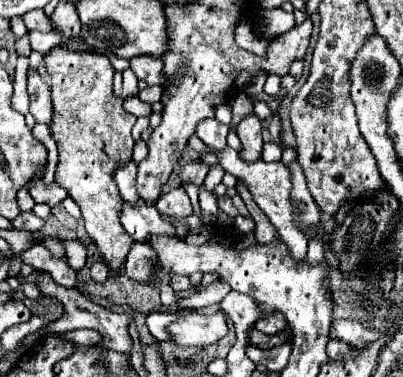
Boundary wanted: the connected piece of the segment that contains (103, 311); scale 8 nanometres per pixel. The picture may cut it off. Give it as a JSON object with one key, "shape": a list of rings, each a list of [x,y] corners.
{"shape":[[[35,270],[35,272],[31,272],[31,274],[25,278],[25,282],[37,284],[37,288],[39,288],[39,292],[41,292],[43,296],[57,298],[57,300],[63,304],[67,318],[59,318],[59,320],[47,324],[47,326],[43,326],[39,332],[31,332],[29,336],[25,336],[21,341],[23,348],[30,348],[41,336],[45,336],[45,334],[49,334],[49,332],[65,334],[65,332],[77,330],[77,328],[93,328],[93,330],[99,330],[99,332],[103,334],[103,346],[105,346],[105,348],[115,350],[115,352],[129,352],[129,350],[131,350],[131,338],[129,338],[129,334],[127,334],[127,324],[133,320],[133,316],[125,316],[125,314],[111,312],[111,310],[107,310],[107,308],[103,308],[103,306],[91,302],[87,296],[83,296],[83,294],[81,294],[79,290],[75,290],[75,288],[57,286],[57,284],[51,280],[51,274],[47,274],[47,272]]]}

